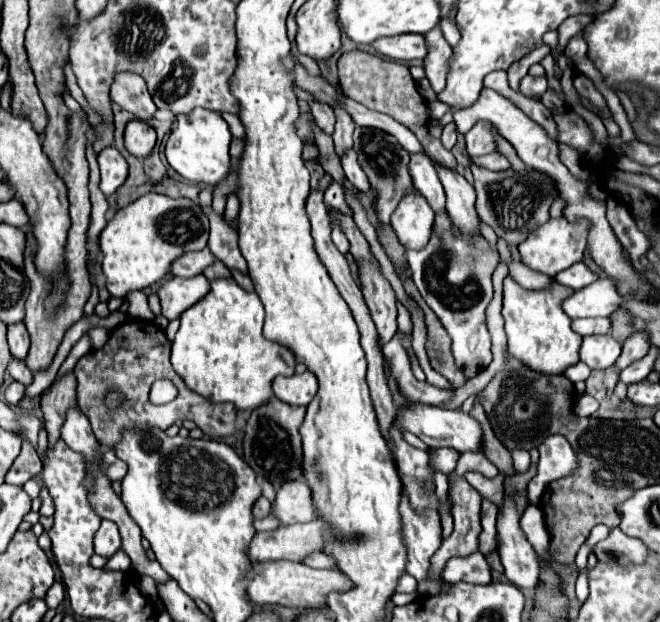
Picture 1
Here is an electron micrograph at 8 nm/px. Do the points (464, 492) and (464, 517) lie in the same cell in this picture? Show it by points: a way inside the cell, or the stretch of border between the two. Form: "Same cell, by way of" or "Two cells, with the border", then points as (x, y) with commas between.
Same cell, by way of (464, 505)

